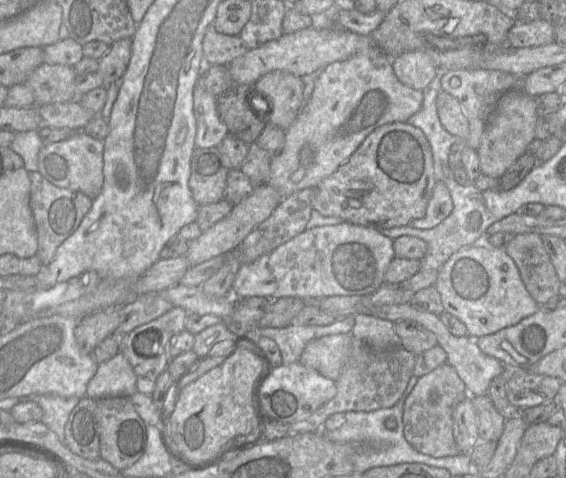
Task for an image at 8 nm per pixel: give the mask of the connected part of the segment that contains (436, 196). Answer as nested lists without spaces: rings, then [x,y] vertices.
[[[440,181],[435,183],[428,201],[425,215],[412,220],[409,226],[416,229],[431,229],[446,219],[453,210],[453,201],[447,186]]]

